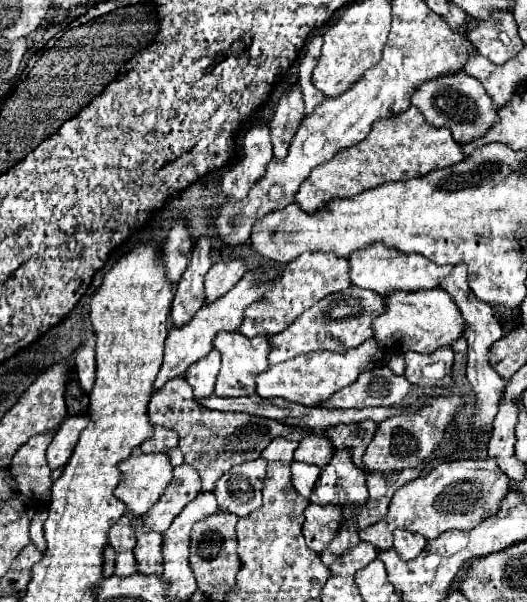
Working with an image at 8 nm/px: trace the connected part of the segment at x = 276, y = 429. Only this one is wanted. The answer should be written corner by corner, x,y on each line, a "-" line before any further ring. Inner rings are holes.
176,377
164,385
164,389
156,391
148,403
150,423
173,429
180,436
179,448
184,455
184,462
193,466
202,479
201,492
214,490
214,483
234,465
242,461
254,461
268,447
270,439
282,435
284,439
298,441
302,435
308,435
306,429
282,427
282,423
274,423
272,419
252,417
246,413
222,413
200,407
192,395
190,385
184,377

